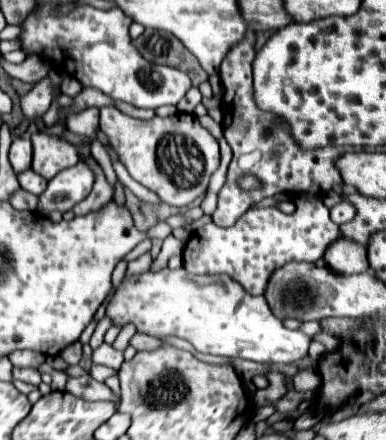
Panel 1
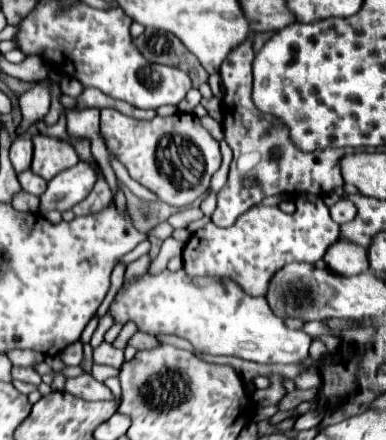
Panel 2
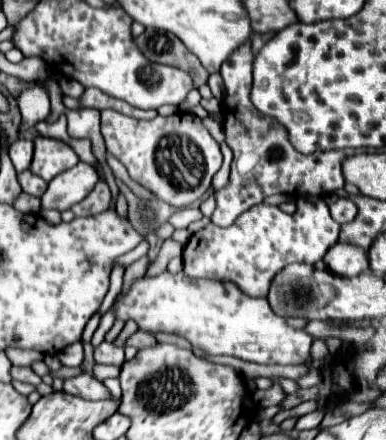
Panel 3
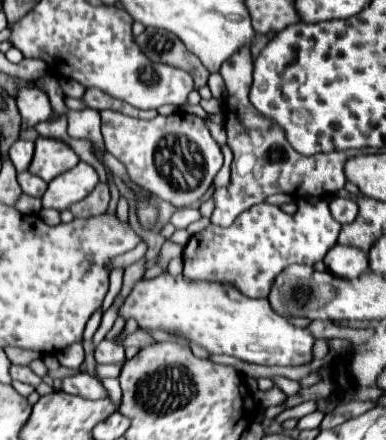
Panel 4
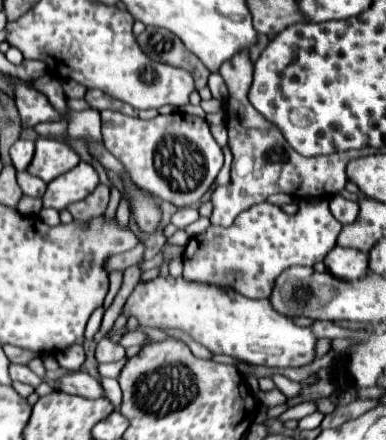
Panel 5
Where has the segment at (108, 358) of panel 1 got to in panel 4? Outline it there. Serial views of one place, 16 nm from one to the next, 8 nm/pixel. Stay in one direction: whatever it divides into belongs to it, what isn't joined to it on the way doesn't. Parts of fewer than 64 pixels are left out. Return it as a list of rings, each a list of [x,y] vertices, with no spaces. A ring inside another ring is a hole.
[[[102,340],[95,349],[95,360],[98,364],[120,363],[125,359],[125,349],[113,341]]]

